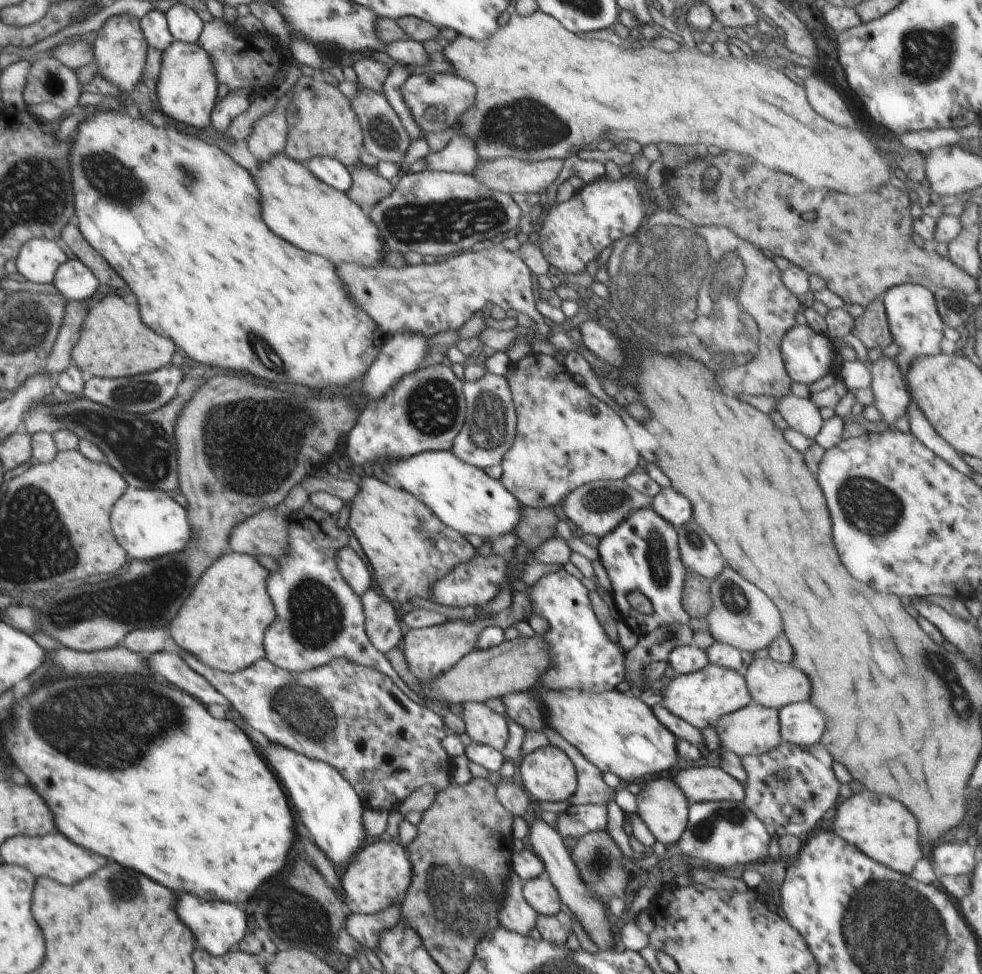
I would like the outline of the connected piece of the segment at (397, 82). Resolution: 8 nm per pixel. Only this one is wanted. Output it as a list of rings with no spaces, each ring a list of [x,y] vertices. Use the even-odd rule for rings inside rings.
[[[391,63],[391,68],[384,84],[384,95],[390,103],[390,106],[395,110],[395,113],[400,117],[412,142],[414,139],[422,136],[423,132],[414,120],[409,106],[405,103],[401,93],[401,86],[404,84],[404,81],[408,80],[408,77],[412,75],[411,72],[406,69],[406,66],[407,65],[402,63]]]

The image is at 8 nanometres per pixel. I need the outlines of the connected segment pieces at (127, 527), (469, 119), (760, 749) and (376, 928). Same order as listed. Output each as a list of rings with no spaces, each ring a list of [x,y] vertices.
[[[127,486],[125,493],[114,503],[111,525],[120,546],[129,558],[139,561],[180,553],[193,539],[187,509],[182,508],[169,493],[160,489],[137,489]]]
[[[540,9],[535,11],[531,16],[522,16],[511,10],[511,17],[508,23],[503,27],[498,27],[490,38],[475,41],[464,35],[458,35],[456,39],[450,42],[449,46],[444,49],[445,57],[456,69],[456,74],[462,78],[472,81],[475,84],[477,97],[474,104],[465,112],[460,121],[461,132],[466,133],[476,145],[478,160],[497,159],[514,157],[523,161],[536,160],[543,161],[546,159],[562,159],[566,156],[578,154],[580,150],[589,147],[595,147],[602,140],[611,140],[614,143],[620,143],[623,140],[636,140],[642,146],[650,143],[658,145],[660,142],[668,144],[706,144],[706,146],[718,146],[720,150],[732,150],[738,154],[752,156],[754,160],[770,160],[772,158],[772,168],[786,172],[808,186],[826,186],[830,190],[850,194],[850,196],[862,196],[862,192],[868,192],[876,186],[882,186],[888,182],[888,178],[894,168],[886,157],[878,154],[876,146],[864,135],[860,128],[844,127],[828,122],[826,118],[820,116],[813,108],[810,108],[804,88],[796,84],[788,76],[784,75],[777,67],[771,67],[767,64],[760,64],[755,57],[745,56],[738,58],[734,55],[727,57],[712,53],[711,55],[700,52],[696,47],[689,49],[688,46],[680,47],[677,51],[667,45],[658,45],[657,47],[646,48],[626,48],[624,45],[616,45],[610,41],[599,39],[580,38],[577,34],[570,32],[556,17],[552,14],[542,12]]]
[[[754,700],[748,706],[721,716],[715,729],[722,748],[731,750],[739,757],[767,754],[783,742],[779,729],[779,709],[762,706]]]
[[[402,899],[398,900],[396,903],[392,903],[388,908],[381,910],[380,912],[374,914],[358,914],[351,913],[347,916],[347,920],[345,923],[345,928],[347,932],[352,935],[358,942],[365,948],[366,946],[370,948],[375,953],[375,948],[378,942],[379,934],[394,926],[401,920],[401,904]]]

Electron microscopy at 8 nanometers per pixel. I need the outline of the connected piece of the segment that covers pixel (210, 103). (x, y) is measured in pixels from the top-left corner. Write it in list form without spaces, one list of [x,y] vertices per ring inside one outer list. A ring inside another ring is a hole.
[[[174,40],[162,53],[162,62],[157,78],[157,96],[162,116],[164,112],[184,124],[194,128],[206,128],[211,124],[211,112],[217,101],[217,70],[209,52],[198,43]]]

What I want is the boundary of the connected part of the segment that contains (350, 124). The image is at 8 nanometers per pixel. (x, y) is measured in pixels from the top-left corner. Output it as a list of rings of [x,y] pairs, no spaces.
[[[302,75],[298,79],[287,106],[287,121],[289,131],[284,153],[291,159],[307,164],[314,157],[332,157],[349,169],[360,164],[363,130],[358,115],[351,100],[324,78]]]

